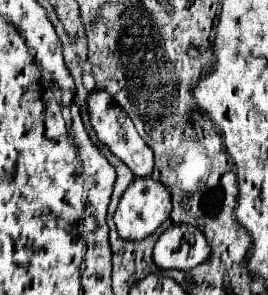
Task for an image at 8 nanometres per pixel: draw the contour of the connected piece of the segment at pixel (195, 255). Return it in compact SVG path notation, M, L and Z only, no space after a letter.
M186 224L162 232L152 252L154 264L162 270L192 270L202 264L210 254L210 246L198 228L192 226L192 244L186 240L188 234L190 226Z

